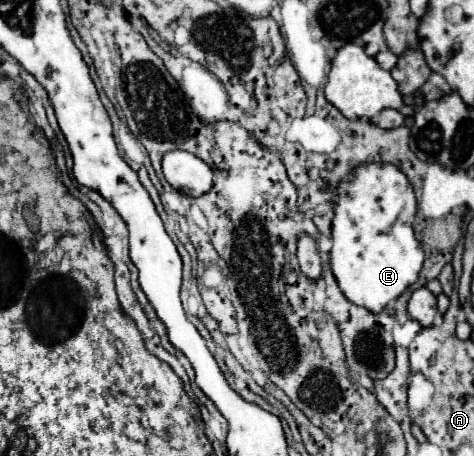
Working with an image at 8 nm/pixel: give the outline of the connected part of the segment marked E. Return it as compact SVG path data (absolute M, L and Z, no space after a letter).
M388 163L360 165L352 171L352 181L338 187L332 221L334 247L330 257L334 277L352 303L380 313L416 283L424 251L414 237L414 217L414 189L408 179Z

